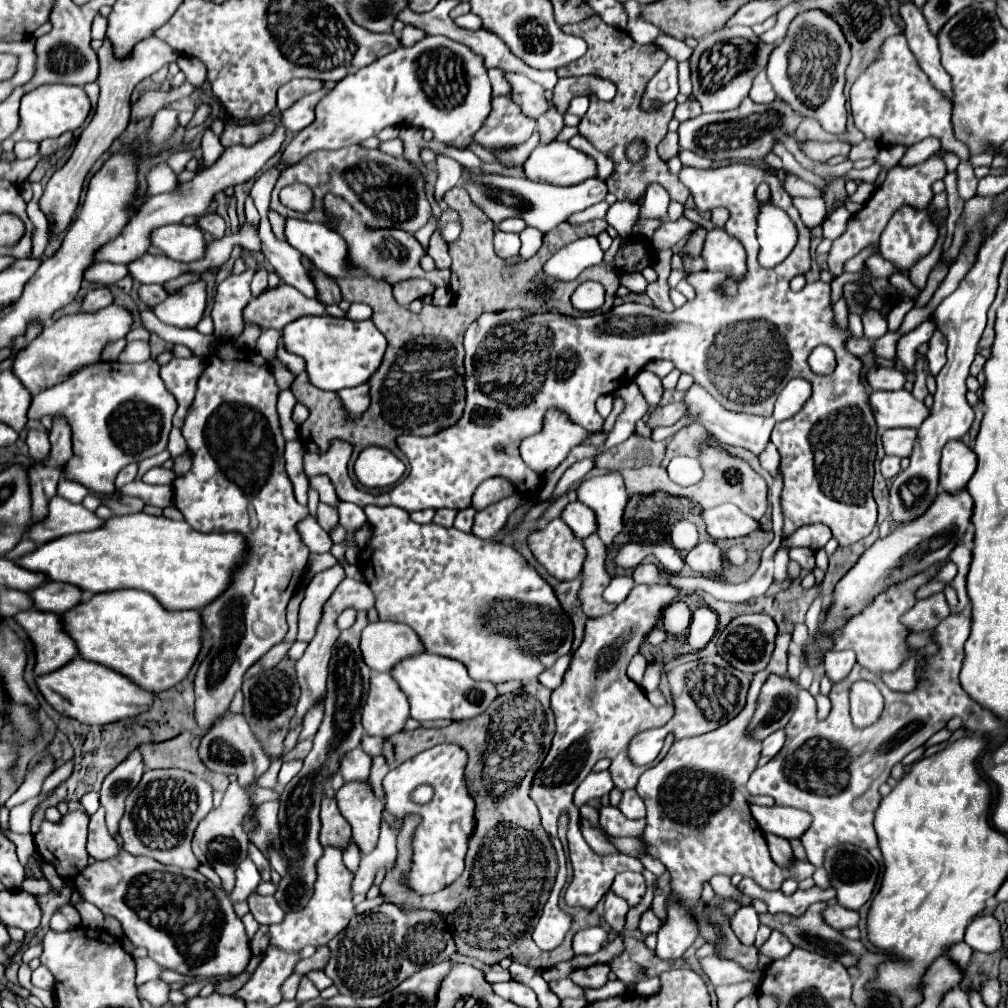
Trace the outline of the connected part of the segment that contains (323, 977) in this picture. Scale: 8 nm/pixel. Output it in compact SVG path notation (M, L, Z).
M313 970L313 972L307 974L307 978L309 978L309 980L311 980L319 990L325 990L327 986L333 984L333 980L331 980L323 970Z

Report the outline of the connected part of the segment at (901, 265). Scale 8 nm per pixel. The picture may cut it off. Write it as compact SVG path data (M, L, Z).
M941 192L941 194L935 194L933 200L931 200L931 206L929 208L923 208L923 210L917 210L917 208L911 208L909 204L899 208L895 212L895 216L891 216L889 224L885 226L881 238L879 238L879 254L889 260L891 264L895 264L897 270L901 270L903 274L909 274L909 270L923 258L927 256L937 238L939 238L939 228L937 224L933 222L933 212L937 210L943 210L947 208L947 194Z

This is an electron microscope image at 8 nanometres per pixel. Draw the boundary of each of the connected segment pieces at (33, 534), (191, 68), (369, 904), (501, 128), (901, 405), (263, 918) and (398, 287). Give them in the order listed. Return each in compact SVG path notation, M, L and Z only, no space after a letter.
M55 496L49 502L49 516L43 522L35 524L27 532L27 536L41 546L59 536L97 530L103 524L105 524L105 520L97 518L97 514L87 510L83 504L73 504L61 496Z
M179 56L175 62L179 64L179 68L181 68L181 72L185 74L185 80L187 80L187 82L191 82L191 84L197 86L197 88L203 86L203 82L205 82L205 78L207 78L207 72L205 72L205 66L203 66L197 58Z
M378 895L374 899L365 899L355 907L356 914L363 914L363 912L370 912L371 910L383 904L382 895Z
M497 96L491 102L491 114L475 132L475 144L487 150L507 150L531 138L535 120L525 116L509 96Z
M907 390L871 392L869 402L879 432L887 428L919 428L919 424L931 414L931 410Z
M251 892L251 896L247 898L247 902L249 902L249 908L251 908L251 914L255 916L255 920L259 924L265 924L265 926L277 924L285 916L285 912L277 904L275 896L261 896L257 892Z
M407 278L401 282L395 282L395 300L401 306L409 306L413 300L417 300L419 296L429 294L432 295L436 286L424 278Z

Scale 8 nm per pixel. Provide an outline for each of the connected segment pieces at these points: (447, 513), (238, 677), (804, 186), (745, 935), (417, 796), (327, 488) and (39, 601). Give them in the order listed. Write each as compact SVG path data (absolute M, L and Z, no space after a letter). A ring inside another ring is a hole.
M446 508L439 509L436 511L432 521L435 524L441 525L445 528L450 528L453 526L456 514L457 514L456 510L451 510Z
M229 344L229 346L217 346L213 354L207 356L207 368L203 370L203 374L199 376L199 382L197 382L197 392L195 392L195 400L191 404L191 408L187 410L187 416L185 416L185 422L183 422L183 436L187 440L187 448L189 452L193 454L193 466L187 474L179 476L175 482L173 482L173 488L175 488L175 506L181 510L183 518L199 532L241 532L247 540L249 540L249 556L247 560L235 570L235 576L233 576L233 584L231 588L219 596L215 600L215 604L211 602L209 606L205 606L201 610L203 614L203 622L205 622L205 628L207 632L213 636L213 648L209 658L201 662L197 674L195 674L195 724L197 724L197 730L203 734L207 730L211 730L215 726L215 722L229 710L229 704L235 696L235 692L241 688L241 682L243 682L243 674L247 672L247 668L251 664L255 664L269 648L273 648L275 644L283 642L285 634L287 634L287 620L285 620L285 608L287 608L287 602L289 598L293 596L295 588L299 586L299 580L303 576L303 568L307 566L307 558L309 558L309 548L301 542L297 530L295 530L295 524L307 516L307 508L301 506L293 492L291 492L291 480L289 476L285 474L285 468L283 468L283 446L285 446L285 440L283 440L283 434L281 434L281 428L279 428L279 416L277 416L277 396L279 396L279 386L275 382L275 376L269 368L269 362L257 352L257 350L251 350L251 348L239 348L235 344Z
M787 174L787 176L785 176L785 190L787 190L791 196L805 196L805 198L809 198L809 196L823 196L823 194L827 192L827 184L825 184L825 188L821 190L821 188L817 188L815 184L809 184L809 182L801 180L801 178L795 176L795 174Z
M743 906L743 908L739 908L739 910L731 916L731 928L733 928L733 932L735 932L737 938L739 938L743 944L747 944L747 946L753 946L757 926L759 926L759 916L757 916L757 912L753 910L753 906Z
M421 785L417 787L413 793L412 798L415 802L425 804L429 802L433 797L433 789L431 786Z
M327 476L311 478L311 486L321 494L321 502L323 504L329 504L329 506L337 506L339 504L335 488L333 488L333 484L331 484L331 480Z
M45 582L31 592L31 598L39 610L61 614L83 602L83 590L63 582Z

